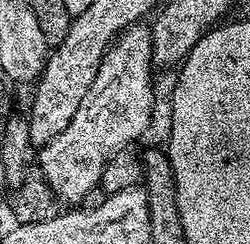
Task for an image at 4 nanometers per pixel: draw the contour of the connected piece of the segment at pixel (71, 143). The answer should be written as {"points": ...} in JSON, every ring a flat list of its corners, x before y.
{"points":[[136,23,129,29,123,30,119,34,118,38,112,41,109,48,107,48,107,54,103,57,101,67,97,71,97,79,93,79,93,87,89,87,89,95,85,95,85,99,81,99,81,107,77,107,77,115,73,115,73,119,69,119,69,127,65,127,65,131,61,131,61,135,57,135,50,141,48,145,42,146,37,153,37,168,45,175,45,179,49,183,51,190,55,192,56,198,60,202,66,203,68,206,75,207,81,199,85,199,85,194,91,190,94,185,99,184,101,175,105,171,105,167,109,163,109,159,113,159,113,155,117,151,128,148,147,128,151,125,151,112,155,109,155,89,151,86,151,69,153,70,153,62,151,59,151,31,146,24]]}

